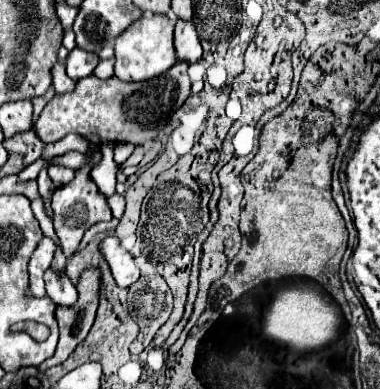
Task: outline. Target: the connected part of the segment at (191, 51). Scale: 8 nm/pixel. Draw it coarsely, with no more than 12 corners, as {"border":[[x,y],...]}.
{"border":[[178,20],[174,46],[178,60],[198,62],[202,46],[192,22]]}

